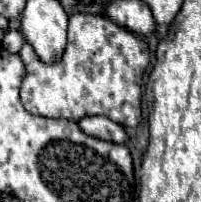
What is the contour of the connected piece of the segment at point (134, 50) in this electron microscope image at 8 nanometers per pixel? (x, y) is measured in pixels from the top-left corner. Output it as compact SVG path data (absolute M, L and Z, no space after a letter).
M69 16L67 48L57 64L43 64L25 44L19 52L27 74L22 80L20 99L31 112L45 118L79 120L83 116L107 116L113 122L135 128L141 120L141 84L149 64L149 48L133 32L109 22L105 16Z

